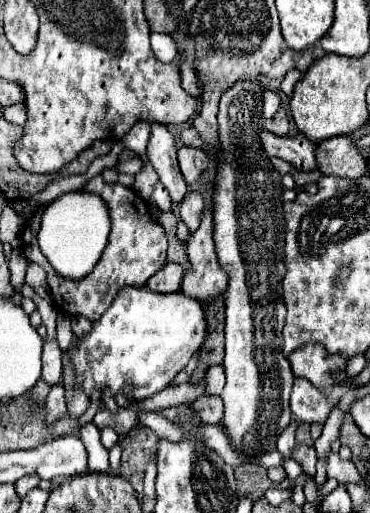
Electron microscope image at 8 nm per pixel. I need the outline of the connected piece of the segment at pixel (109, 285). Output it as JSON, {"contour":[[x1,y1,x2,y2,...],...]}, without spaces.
{"contour":[[94,176,80,190,100,196,108,206,110,222,112,222,110,242,106,244,106,252,104,252,102,260,98,260,98,264,94,266,94,272,90,272,90,276,84,276,82,280,62,280,62,276,58,276,58,272,54,272,54,268,50,268,50,264,42,256,42,252,38,248,38,240,36,240,44,206,34,210,26,220,26,226,22,232,22,252,28,258,28,262,40,264,46,270,48,288,50,288,54,306,58,310,66,310,66,306,70,306,70,312,64,312,66,316,84,316,90,322,94,322,94,320,98,320,98,316,102,316,102,312,106,312,106,308,110,308,110,300,114,300,118,290,122,290,124,286,144,286,148,282,148,278,154,276,166,264,168,240,164,234,164,228,152,218,148,202,142,200,142,196,136,190,122,186,120,182,108,184,108,182,104,182,102,176]]}

